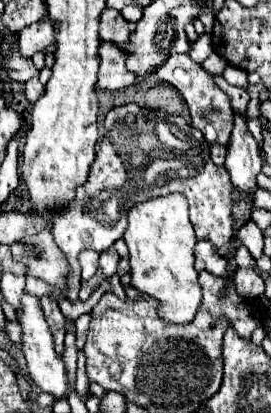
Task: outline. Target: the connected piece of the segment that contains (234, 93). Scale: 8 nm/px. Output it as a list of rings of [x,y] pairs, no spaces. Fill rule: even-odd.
[[[213,74],[211,78],[213,78],[213,82],[229,96],[231,106],[237,108],[237,110],[241,110],[241,114],[245,114],[245,106],[247,106],[247,102],[249,102],[249,94],[247,94],[243,88],[231,86],[223,76],[215,76],[215,74]]]

